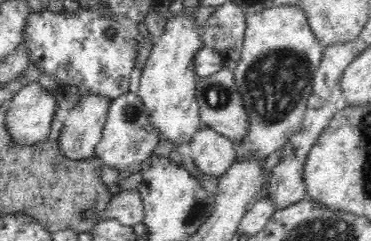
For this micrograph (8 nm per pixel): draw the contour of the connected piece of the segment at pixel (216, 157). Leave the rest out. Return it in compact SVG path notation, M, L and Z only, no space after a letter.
M199 129L191 139L191 158L197 168L197 175L206 182L214 182L223 176L238 160L238 151L235 145L223 135L213 129Z

